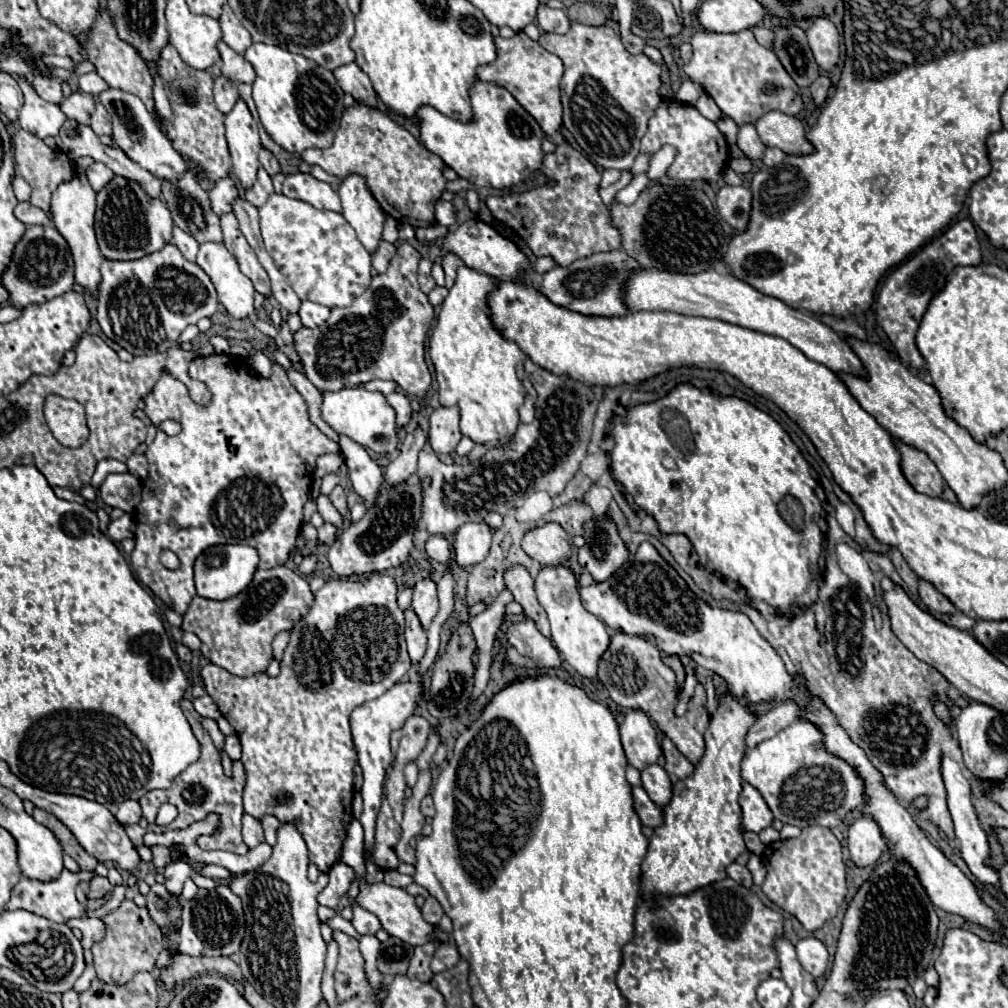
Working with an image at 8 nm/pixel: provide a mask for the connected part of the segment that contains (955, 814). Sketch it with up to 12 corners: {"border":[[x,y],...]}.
{"border":[[948,753],[942,779],[962,859],[982,885],[998,871],[984,865],[990,847],[976,817],[970,779]]}

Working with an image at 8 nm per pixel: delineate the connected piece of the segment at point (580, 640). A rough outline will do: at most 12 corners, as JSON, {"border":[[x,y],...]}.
{"border":[[566,565],[540,567],[538,601],[560,657],[596,677],[610,635]]}

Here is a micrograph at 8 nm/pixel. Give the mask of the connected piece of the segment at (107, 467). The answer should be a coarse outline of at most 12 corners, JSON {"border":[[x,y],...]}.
{"border":[[118,459],[97,463],[92,487],[98,489],[108,473],[126,473],[126,463]]}

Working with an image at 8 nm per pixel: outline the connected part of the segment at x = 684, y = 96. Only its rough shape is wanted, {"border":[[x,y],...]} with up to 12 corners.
{"border":[[684,79],[674,99],[686,105],[696,105],[702,93],[698,83]]}

